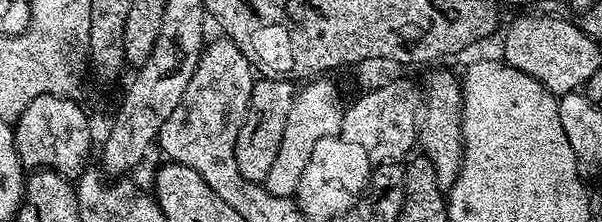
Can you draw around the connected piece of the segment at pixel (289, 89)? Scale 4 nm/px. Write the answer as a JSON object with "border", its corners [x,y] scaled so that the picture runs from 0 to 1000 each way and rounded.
{"border":[[[478,356],[427,360],[419,392],[415,464],[409,518],[402,536],[402,572],[395,572],[395,608],[385,649],[389,734],[395,734],[395,770],[409,806],[435,824],[455,739],[462,698],[462,644],[468,644],[468,590],[475,590],[475,518],[482,518],[485,450],[492,441],[493,387]]]}

